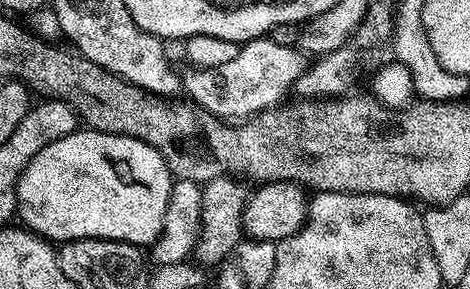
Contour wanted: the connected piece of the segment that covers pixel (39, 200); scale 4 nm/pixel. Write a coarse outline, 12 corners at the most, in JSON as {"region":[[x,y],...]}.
{"region":[[78,128],[34,156],[19,218],[54,243],[161,236],[174,177]]}

